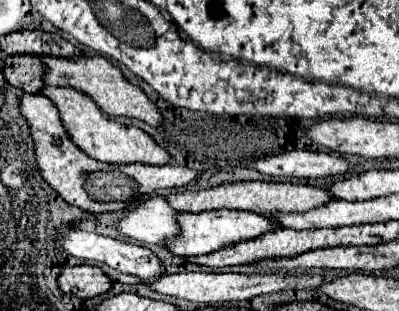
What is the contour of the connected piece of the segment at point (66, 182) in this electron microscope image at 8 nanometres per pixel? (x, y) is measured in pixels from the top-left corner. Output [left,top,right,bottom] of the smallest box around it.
[20,93,200,213]

